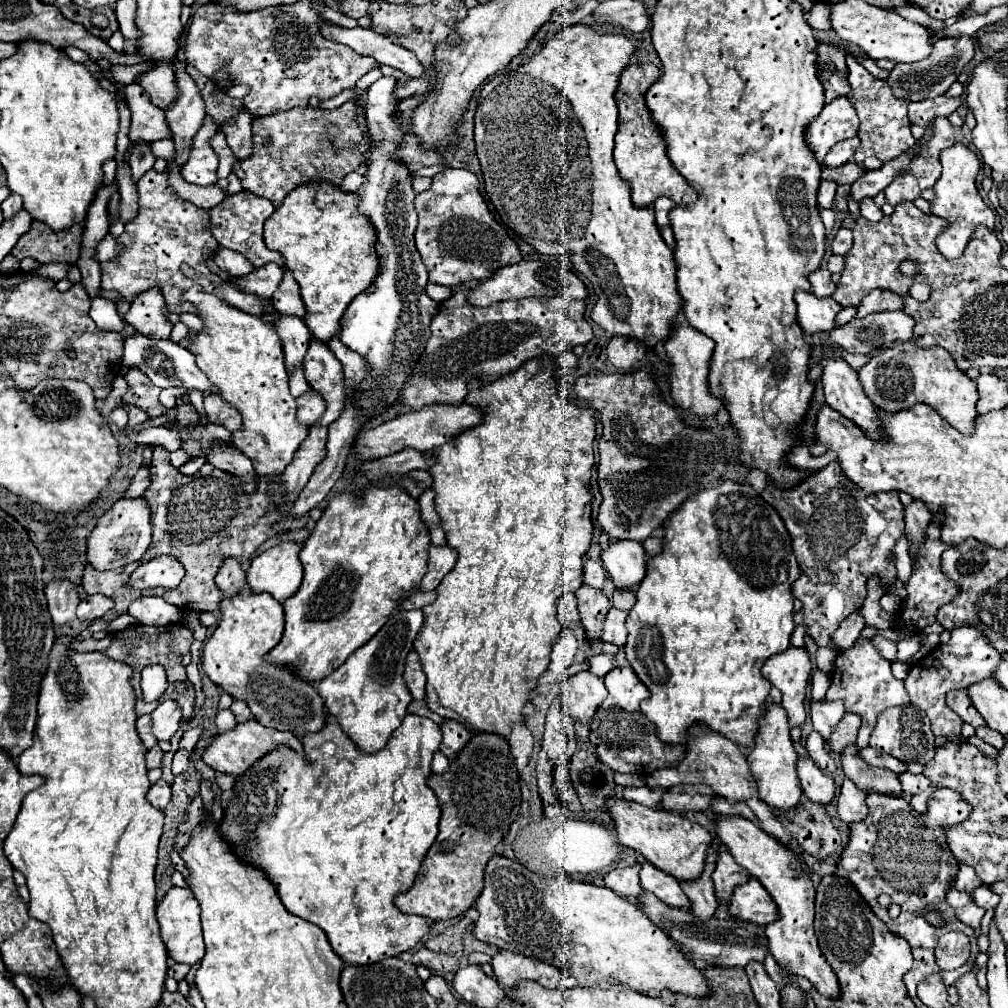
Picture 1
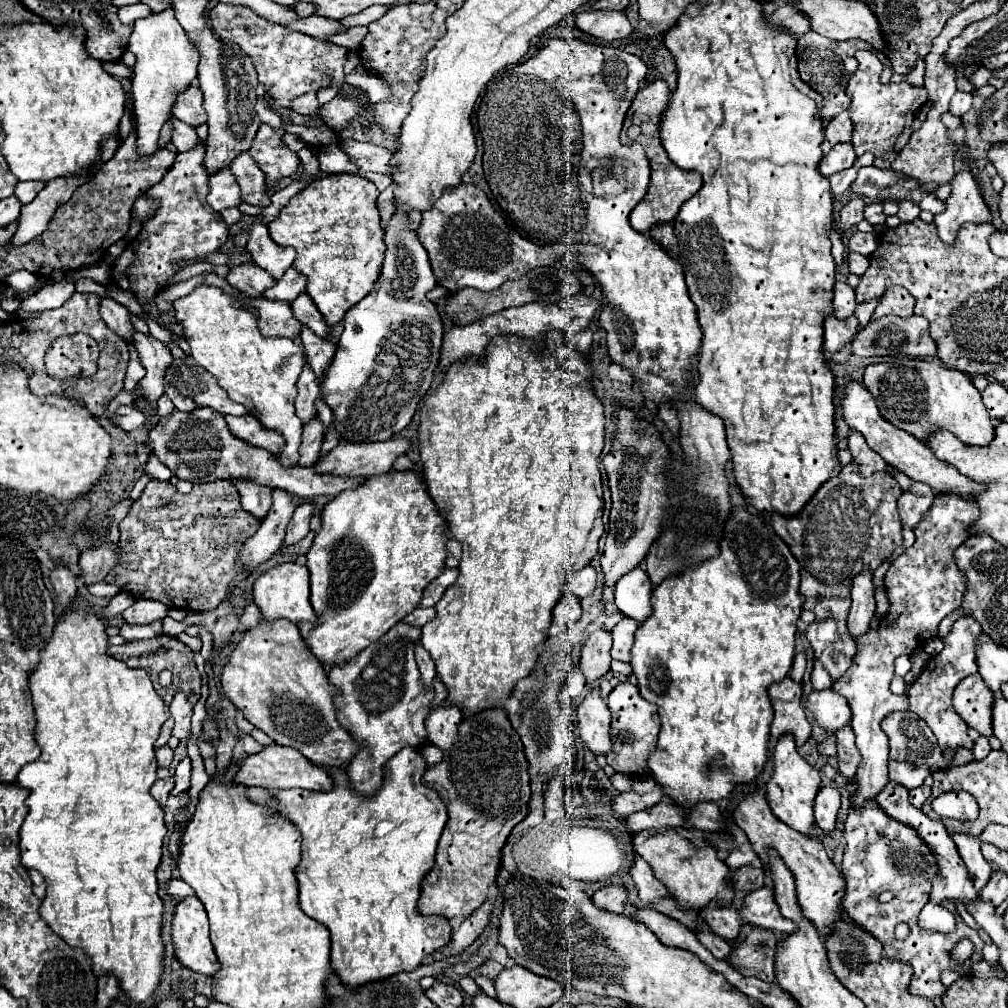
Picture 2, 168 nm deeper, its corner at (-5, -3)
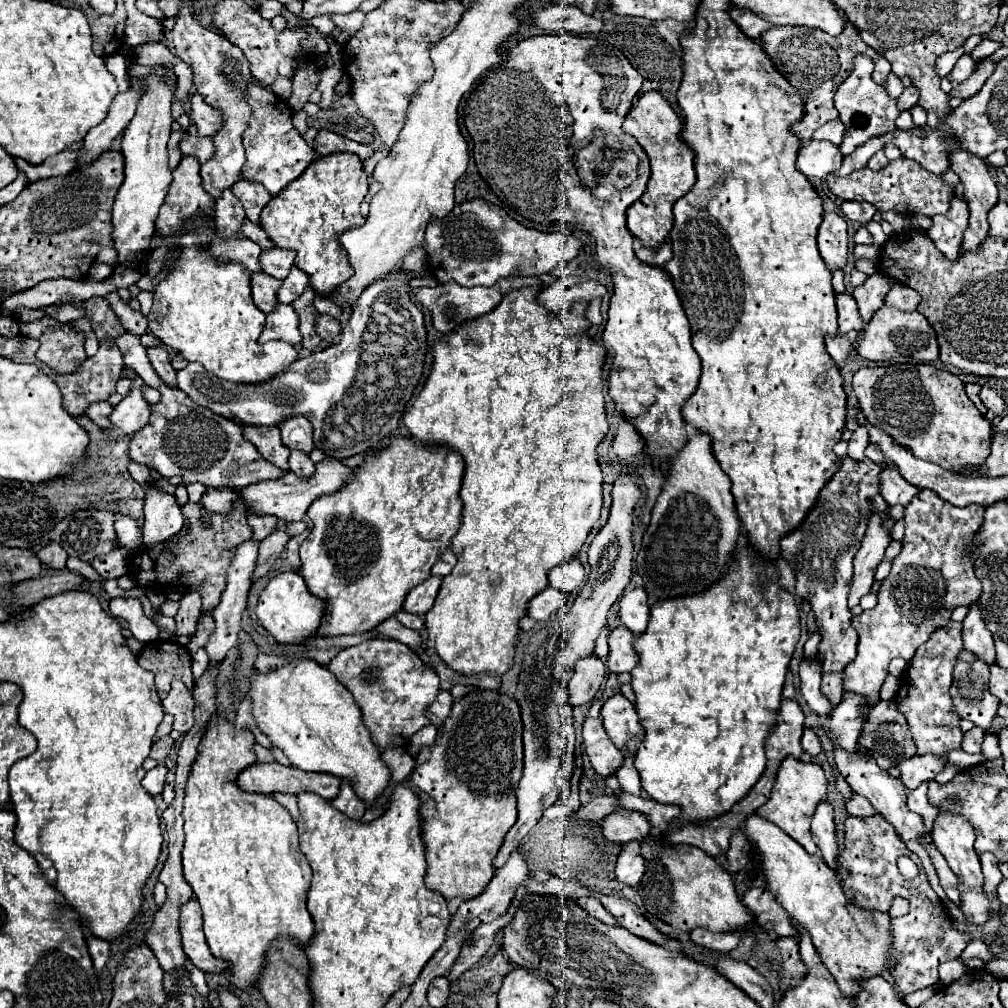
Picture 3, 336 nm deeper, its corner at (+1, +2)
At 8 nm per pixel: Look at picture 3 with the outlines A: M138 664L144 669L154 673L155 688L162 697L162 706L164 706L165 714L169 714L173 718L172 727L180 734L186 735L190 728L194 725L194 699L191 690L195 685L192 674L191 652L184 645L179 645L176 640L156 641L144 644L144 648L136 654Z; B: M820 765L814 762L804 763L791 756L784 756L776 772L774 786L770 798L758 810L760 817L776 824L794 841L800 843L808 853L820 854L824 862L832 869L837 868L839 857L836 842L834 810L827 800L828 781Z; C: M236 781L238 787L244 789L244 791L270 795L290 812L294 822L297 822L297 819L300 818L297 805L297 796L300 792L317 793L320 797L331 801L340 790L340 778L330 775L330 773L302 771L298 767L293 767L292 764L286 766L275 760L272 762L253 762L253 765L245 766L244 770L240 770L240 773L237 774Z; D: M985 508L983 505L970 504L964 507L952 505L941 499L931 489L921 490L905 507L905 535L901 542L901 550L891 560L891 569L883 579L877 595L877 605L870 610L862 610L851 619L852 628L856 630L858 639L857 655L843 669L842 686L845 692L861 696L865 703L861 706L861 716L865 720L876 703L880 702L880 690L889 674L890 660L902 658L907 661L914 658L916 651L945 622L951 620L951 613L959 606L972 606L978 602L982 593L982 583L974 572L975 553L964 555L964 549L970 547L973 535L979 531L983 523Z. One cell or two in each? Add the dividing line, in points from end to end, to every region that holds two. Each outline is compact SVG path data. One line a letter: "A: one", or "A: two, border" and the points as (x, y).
A: two, border (190, 690), (179, 679), (175, 679), (170, 684), (168, 692), (162, 697)
B: two, border (826, 800), (822, 800), (814, 808), (810, 822), (811, 839), (820, 853)
C: two, border (269, 794), (278, 791), (296, 796)
D: one

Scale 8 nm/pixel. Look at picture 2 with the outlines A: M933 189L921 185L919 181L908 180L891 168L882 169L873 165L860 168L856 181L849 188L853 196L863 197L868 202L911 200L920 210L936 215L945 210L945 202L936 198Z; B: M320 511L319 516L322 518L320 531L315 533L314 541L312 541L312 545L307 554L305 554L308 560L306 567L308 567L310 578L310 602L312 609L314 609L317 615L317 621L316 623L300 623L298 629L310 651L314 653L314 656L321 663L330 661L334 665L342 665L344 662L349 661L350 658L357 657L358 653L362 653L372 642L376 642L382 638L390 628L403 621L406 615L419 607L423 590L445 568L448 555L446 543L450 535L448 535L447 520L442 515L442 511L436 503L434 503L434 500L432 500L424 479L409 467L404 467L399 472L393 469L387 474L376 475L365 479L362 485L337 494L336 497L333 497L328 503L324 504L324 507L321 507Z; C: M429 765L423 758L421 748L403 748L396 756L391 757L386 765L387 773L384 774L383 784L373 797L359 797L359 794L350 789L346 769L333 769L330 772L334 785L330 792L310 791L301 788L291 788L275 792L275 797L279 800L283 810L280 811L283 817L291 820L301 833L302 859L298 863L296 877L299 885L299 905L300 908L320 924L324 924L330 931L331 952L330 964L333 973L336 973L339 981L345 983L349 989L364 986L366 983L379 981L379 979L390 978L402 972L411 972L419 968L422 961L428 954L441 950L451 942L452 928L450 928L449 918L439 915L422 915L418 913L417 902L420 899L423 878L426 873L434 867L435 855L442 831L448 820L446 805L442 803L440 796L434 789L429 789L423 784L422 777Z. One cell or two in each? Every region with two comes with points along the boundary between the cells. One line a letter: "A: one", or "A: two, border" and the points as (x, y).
A: one
B: one
C: one

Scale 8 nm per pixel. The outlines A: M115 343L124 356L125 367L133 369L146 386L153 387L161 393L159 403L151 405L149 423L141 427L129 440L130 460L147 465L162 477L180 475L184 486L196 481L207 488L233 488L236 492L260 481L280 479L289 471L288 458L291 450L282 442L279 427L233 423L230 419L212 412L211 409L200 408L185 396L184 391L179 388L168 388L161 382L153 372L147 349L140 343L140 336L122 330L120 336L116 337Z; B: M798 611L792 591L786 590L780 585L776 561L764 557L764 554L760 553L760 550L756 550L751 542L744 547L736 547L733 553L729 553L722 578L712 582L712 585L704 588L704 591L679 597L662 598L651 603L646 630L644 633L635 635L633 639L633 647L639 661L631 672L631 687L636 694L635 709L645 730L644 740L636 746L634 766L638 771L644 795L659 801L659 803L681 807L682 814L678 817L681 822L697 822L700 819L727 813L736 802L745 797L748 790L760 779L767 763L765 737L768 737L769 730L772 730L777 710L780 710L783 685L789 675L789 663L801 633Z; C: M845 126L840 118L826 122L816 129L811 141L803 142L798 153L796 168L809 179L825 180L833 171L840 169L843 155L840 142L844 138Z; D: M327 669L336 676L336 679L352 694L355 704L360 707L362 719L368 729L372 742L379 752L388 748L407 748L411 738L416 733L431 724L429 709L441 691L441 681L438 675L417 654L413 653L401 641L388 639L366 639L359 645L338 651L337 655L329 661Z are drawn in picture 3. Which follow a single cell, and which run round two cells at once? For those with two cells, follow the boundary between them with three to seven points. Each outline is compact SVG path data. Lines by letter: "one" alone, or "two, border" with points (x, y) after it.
A: two, border (240, 424), (242, 434), (255, 448), (267, 460), (286, 471)
B: one
C: two, border (811, 140), (825, 139), (839, 145)
D: one

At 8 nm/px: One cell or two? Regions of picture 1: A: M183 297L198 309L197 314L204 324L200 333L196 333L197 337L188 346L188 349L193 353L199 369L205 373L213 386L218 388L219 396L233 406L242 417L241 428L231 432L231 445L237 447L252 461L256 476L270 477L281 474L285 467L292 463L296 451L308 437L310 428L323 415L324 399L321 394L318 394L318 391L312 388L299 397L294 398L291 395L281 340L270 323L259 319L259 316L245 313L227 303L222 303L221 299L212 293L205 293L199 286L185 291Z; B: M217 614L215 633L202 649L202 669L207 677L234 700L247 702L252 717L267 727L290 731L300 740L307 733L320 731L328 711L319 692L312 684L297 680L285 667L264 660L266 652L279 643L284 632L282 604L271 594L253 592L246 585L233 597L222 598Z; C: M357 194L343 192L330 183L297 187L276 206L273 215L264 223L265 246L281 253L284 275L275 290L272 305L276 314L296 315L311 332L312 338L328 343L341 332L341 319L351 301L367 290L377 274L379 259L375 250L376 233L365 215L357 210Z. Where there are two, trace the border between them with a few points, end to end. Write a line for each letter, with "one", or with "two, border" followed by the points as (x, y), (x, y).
A: two, border (296, 398), (296, 417), (309, 428)
B: one
C: two, border (284, 268), (290, 270), (299, 287), (300, 299), (305, 312), (302, 318)

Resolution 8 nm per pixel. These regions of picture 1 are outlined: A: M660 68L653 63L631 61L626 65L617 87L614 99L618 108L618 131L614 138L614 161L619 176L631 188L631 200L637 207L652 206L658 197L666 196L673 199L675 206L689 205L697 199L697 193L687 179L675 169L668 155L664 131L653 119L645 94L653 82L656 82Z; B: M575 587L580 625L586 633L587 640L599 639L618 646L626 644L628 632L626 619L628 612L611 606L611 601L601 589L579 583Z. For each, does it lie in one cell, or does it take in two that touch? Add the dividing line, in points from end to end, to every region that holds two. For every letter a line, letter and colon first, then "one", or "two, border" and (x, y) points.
A: one
B: two, border (611, 606), (602, 623), (600, 638)

